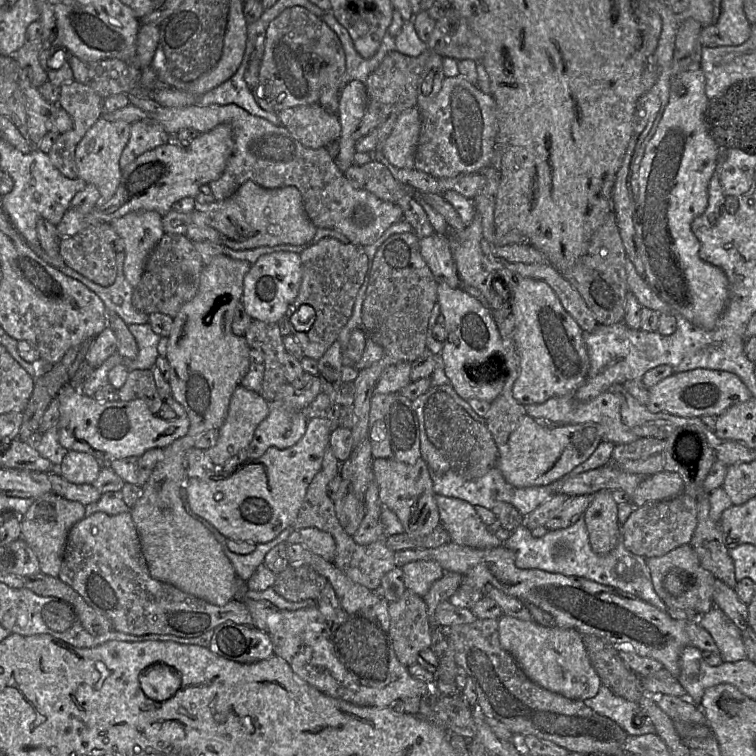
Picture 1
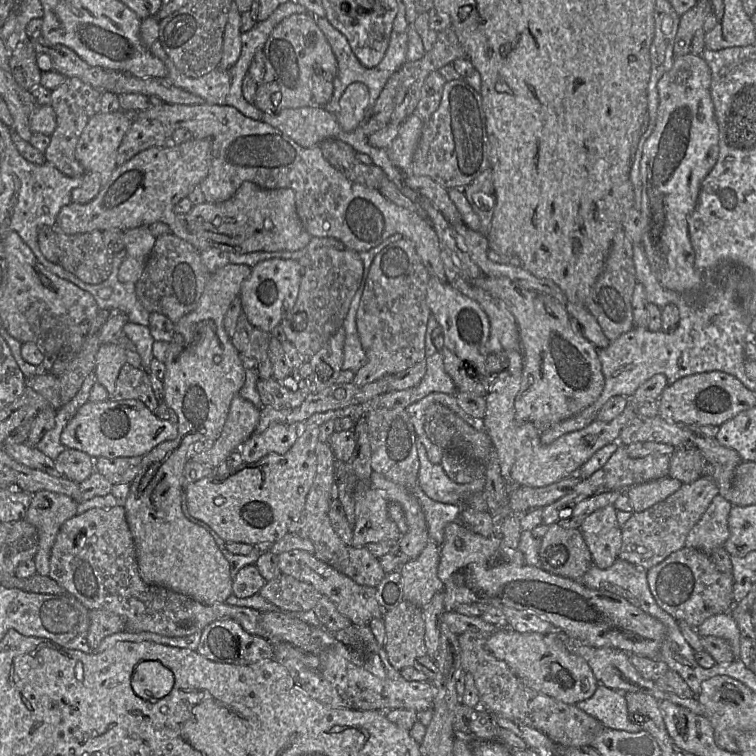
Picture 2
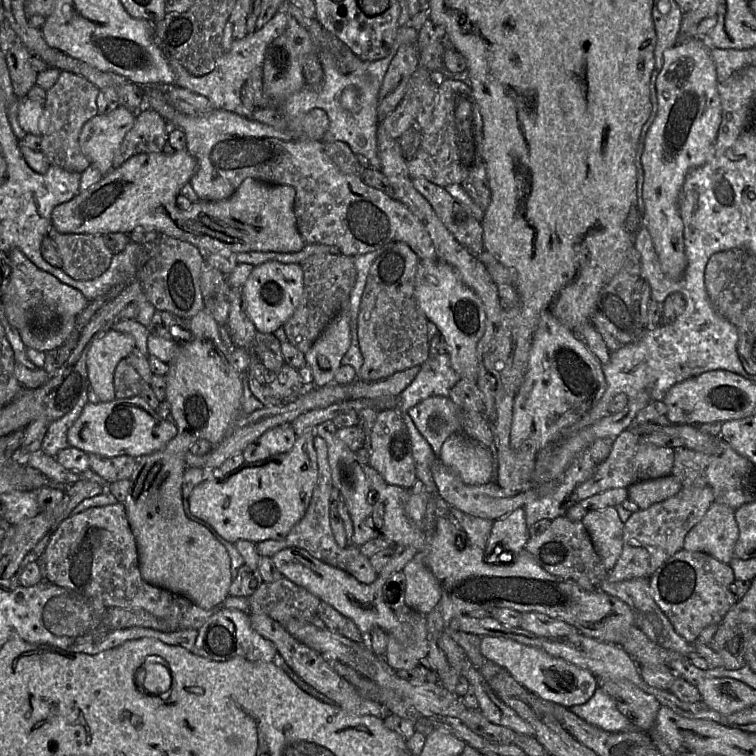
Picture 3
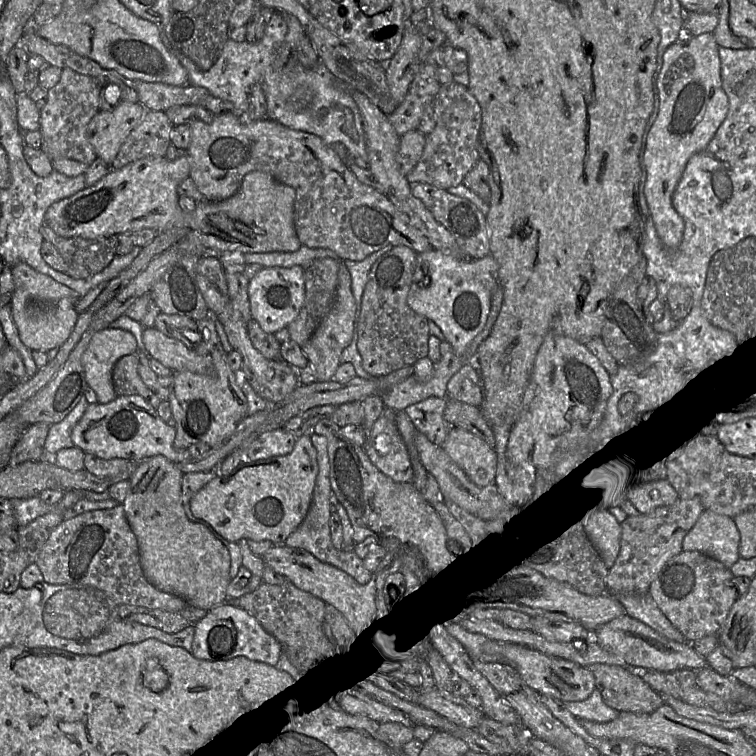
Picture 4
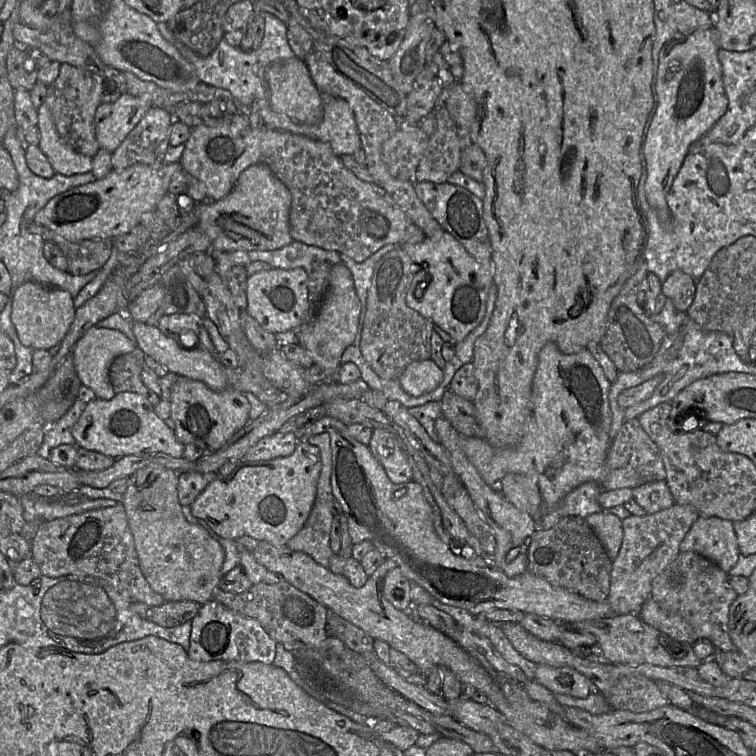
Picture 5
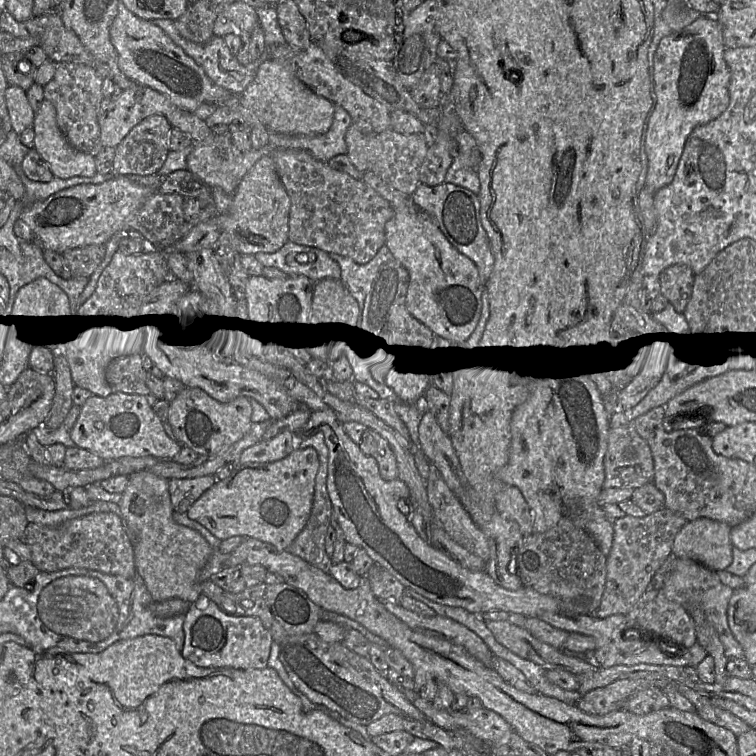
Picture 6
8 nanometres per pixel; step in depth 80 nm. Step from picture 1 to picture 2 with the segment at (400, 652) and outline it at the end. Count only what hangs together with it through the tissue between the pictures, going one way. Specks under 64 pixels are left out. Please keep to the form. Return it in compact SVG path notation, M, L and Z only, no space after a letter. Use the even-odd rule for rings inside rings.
M407 600L384 611L386 637L384 648L397 670L413 666L418 657L427 654L425 621L422 609Z

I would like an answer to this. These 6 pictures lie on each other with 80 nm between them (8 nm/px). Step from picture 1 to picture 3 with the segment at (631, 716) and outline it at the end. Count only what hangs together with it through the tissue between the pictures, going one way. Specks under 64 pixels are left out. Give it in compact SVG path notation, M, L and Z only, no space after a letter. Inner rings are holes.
M598 687L590 700L569 708L585 722L609 732L633 730L635 726L617 708L615 700Z

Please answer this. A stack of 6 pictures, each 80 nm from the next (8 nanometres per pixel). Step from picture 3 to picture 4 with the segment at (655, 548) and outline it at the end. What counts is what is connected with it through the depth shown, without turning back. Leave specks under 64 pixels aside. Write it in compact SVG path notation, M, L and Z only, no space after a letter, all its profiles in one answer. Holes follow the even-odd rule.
M679 498L671 505L657 507L649 513L631 515L625 520L620 553L606 576L607 592L611 595L648 593L650 584L665 563L682 551L685 535L704 510L699 499Z

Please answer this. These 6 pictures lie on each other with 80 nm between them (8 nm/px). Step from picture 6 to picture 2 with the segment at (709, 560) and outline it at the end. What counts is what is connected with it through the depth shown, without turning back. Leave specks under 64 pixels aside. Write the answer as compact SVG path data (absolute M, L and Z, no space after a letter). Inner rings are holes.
M717 494L700 520L689 531L685 547L705 553L724 547L729 537L728 516L732 506L730 501Z

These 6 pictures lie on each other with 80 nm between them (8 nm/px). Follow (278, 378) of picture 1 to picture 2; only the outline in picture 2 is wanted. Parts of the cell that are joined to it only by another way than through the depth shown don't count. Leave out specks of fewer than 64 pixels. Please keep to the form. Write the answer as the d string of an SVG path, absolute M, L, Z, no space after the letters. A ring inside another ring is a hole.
M242 311L237 320L234 334L230 337L239 353L247 354L257 360L256 370L260 379L273 378L273 368L268 356L269 341L272 334L253 326Z

